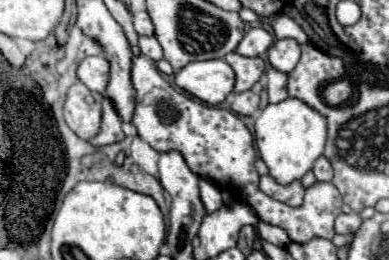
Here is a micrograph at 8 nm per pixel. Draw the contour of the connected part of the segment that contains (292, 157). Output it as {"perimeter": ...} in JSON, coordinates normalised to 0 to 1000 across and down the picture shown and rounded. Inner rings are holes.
{"perimeter":[[[738,377],[712,400],[686,400],[656,462],[656,546],[666,600],[681,615],[692,669],[717,708],[748,708],[799,654],[805,623],[830,592],[841,531],[841,462],[815,423],[799,423],[769,377]]]}

